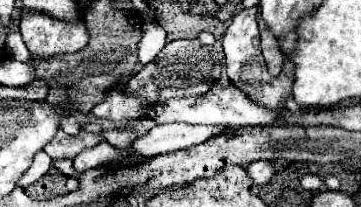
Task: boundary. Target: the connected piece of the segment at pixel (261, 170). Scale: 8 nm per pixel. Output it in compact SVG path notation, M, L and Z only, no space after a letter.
M255 162L255 164L251 164L249 168L247 168L247 172L249 172L249 176L251 176L251 180L255 182L255 184L267 184L269 180L271 180L271 176L275 174L275 168L271 166L271 162Z

